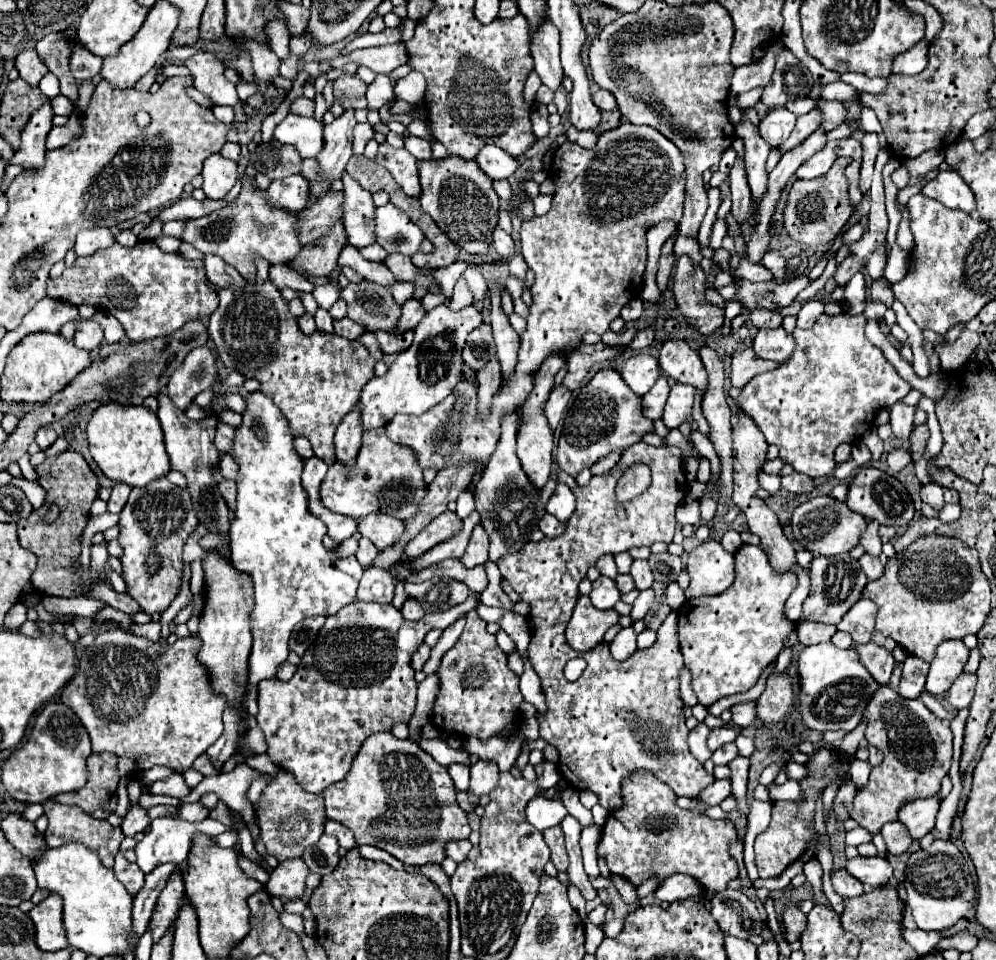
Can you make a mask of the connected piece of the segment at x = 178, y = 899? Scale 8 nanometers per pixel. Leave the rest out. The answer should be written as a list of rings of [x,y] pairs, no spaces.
[[[176,868],[170,874],[166,888],[160,892],[156,908],[152,912],[150,930],[152,930],[154,942],[158,942],[162,938],[162,934],[166,932],[166,928],[176,920],[176,916],[182,908],[182,894],[184,894],[184,880],[180,874],[180,868]]]

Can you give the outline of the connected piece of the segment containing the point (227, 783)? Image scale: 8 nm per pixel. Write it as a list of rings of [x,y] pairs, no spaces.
[[[238,764],[232,772],[226,772],[226,774],[218,774],[218,776],[210,776],[210,778],[204,778],[198,786],[196,786],[189,794],[186,794],[184,798],[180,798],[182,804],[188,804],[197,802],[204,796],[204,794],[216,794],[220,802],[224,802],[230,810],[238,810],[242,812],[244,816],[244,822],[252,822],[254,820],[254,808],[250,808],[248,812],[242,810],[244,802],[246,802],[246,790],[248,786],[266,776],[268,782],[272,782],[276,778],[276,774],[266,774],[266,772],[260,772],[260,770],[254,770],[246,764]]]

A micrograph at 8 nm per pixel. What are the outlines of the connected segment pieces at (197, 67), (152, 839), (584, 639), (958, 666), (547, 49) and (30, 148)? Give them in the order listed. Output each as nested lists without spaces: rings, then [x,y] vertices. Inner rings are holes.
[[[198,52],[184,60],[184,66],[194,74],[194,88],[206,94],[214,104],[236,106],[238,96],[234,96],[234,86],[224,78],[224,66],[210,52]]]
[[[156,818],[150,822],[150,830],[146,832],[146,836],[136,844],[134,852],[136,852],[136,864],[140,866],[142,872],[152,872],[156,866],[164,864],[164,862],[174,862],[174,864],[182,864],[190,852],[190,838],[192,834],[204,832],[210,836],[218,836],[224,834],[228,828],[224,824],[220,824],[218,820],[206,818],[202,822],[186,822],[186,820],[172,820],[172,818]]]
[[[578,596],[574,614],[566,626],[566,640],[574,650],[590,650],[604,640],[610,626],[620,620],[616,610],[598,610],[588,596]]]
[[[944,642],[936,650],[936,658],[930,664],[930,672],[926,678],[926,692],[934,696],[942,696],[950,690],[954,680],[962,674],[962,668],[968,660],[968,648],[958,642]]]
[[[546,20],[542,28],[532,34],[530,50],[534,58],[534,70],[540,76],[542,84],[546,84],[552,92],[558,92],[564,74],[558,58],[558,30],[550,26],[550,20]]]
[[[46,102],[40,110],[36,110],[22,130],[22,144],[18,152],[12,156],[10,164],[22,166],[24,170],[40,170],[46,162],[46,134],[52,128],[54,112],[50,110],[50,104]]]

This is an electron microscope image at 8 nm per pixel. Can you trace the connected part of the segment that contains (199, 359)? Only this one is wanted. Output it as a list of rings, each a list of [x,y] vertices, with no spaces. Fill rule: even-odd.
[[[208,346],[194,348],[182,362],[182,366],[170,376],[166,386],[172,402],[186,410],[186,406],[194,400],[194,396],[206,390],[216,376],[216,360]]]

